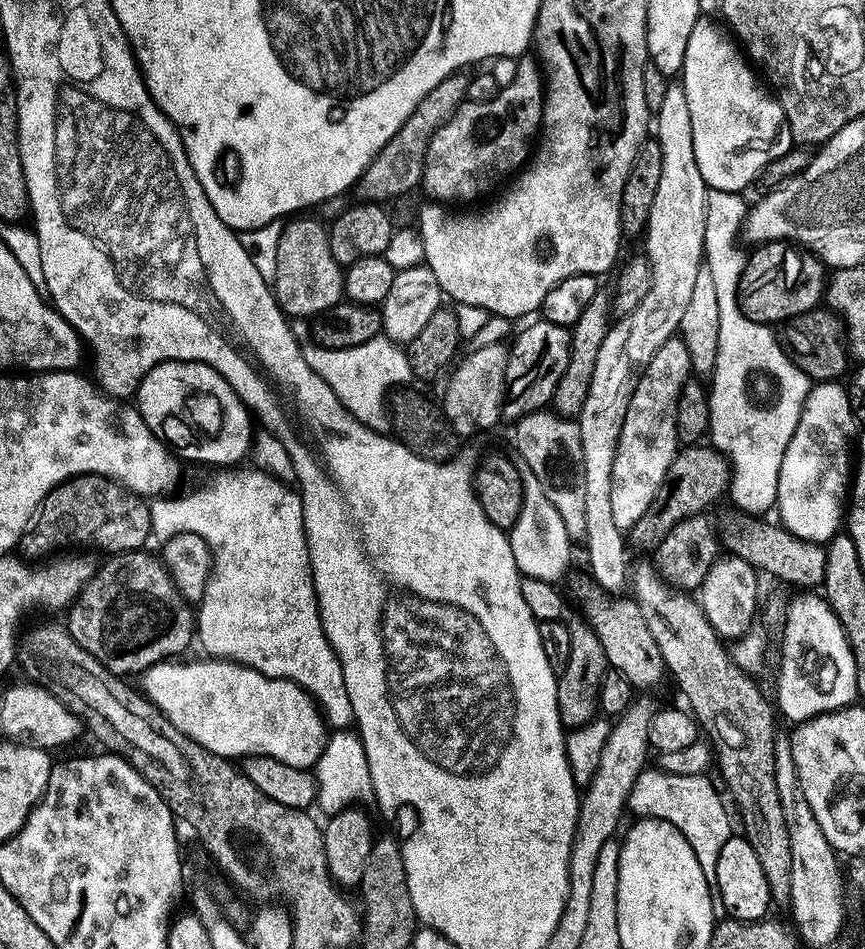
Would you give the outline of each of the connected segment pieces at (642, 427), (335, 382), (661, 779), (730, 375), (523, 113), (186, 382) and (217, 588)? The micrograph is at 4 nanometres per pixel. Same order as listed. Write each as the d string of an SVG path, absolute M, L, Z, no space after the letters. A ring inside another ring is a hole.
M682 342L663 344L650 358L644 367L644 373L636 383L637 395L630 398L630 406L626 410L626 418L622 422L622 434L618 438L618 446L614 454L614 474L610 486L610 510L614 514L614 522L622 530L627 530L638 522L638 518L646 512L650 502L654 502L654 494L658 494L658 486L666 478L666 470L670 470L670 462L674 462L678 444L673 425L678 418L678 395L669 396L668 408L664 408L664 400L660 396L643 396L643 392L652 392L664 379L668 372L683 377L691 362L690 351Z
M383 334L370 338L370 342L362 342L362 346L342 350L321 348L315 342L309 344L304 348L306 362L331 386L334 394L338 394L346 410L350 410L350 414L354 414L354 418L358 418L366 426L377 430L387 429L390 412L386 401L390 393L407 385L404 384L407 380L413 379L407 351Z
M651 766L644 768L641 770L639 775L637 776L635 783L633 784L631 788L631 792L628 795L628 802L627 802L627 809L631 812L631 810L635 813L634 816L638 818L645 818L645 819L655 819L655 820L664 820L670 822L671 825L674 825L676 829L680 833L683 834L683 836L686 838L688 842L690 842L691 848L694 850L695 857L698 858L698 862L700 867L702 868L702 872L706 877L706 882L708 889L710 890L710 896L711 896L711 916L713 918L713 921L719 922L724 919L727 919L729 917L728 911L726 910L726 906L723 905L723 899L722 899L722 892L718 889L718 880L717 880L717 862L718 862L718 856L722 852L723 846L726 844L726 842L729 840L730 836L733 833L734 828L732 828L730 824L730 816L715 788L715 786L712 784L711 780L709 779L707 775L676 775L676 774L670 774L669 772L662 771L659 769L659 767Z
M712 189L707 194L703 230L704 266L712 277L719 309L717 354L710 373L712 382L708 384L711 408L708 438L714 446L720 444L720 440L728 440L728 444L732 444L732 440L740 440L740 432L748 432L748 436L752 436L752 432L768 432L768 440L764 440L764 436L760 436L760 440L752 440L752 444L760 444L760 448L752 448L752 452L785 452L800 419L792 416L792 428L788 428L788 436L780 436L780 428L784 428L784 412L792 412L792 408L801 412L811 383L804 372L790 362L777 341L775 331L769 325L746 318L737 302L736 289L740 287L741 275L747 264L747 255L742 254L738 246L741 225L748 211L744 206L744 198L741 193ZM758 372L776 380L777 398L768 408L756 406L748 394L750 376ZM772 436L780 436L780 448L772 448L772 444L776 444Z
M528 59L519 61L514 80L501 87L489 104L461 104L456 113L434 134L434 138L430 138L422 181L422 192L428 195L429 201L452 206L451 204L460 204L463 200L476 200L479 196L486 195L495 184L502 183L504 179L507 181L525 167L542 128L546 95L546 80L542 75L541 65L535 59Z
M163 360L162 363L154 365L154 367L146 373L140 380L140 386L136 390L134 397L134 404L139 409L141 417L145 420L146 426L153 432L154 435L167 445L169 449L174 450L177 457L183 458L185 456L188 460L197 460L200 464L222 464L218 466L236 466L241 463L240 459L249 455L250 449L253 445L254 417L249 412L247 406L242 402L242 398L238 398L236 391L230 386L230 382L226 382L226 378L222 378L222 374L218 374L210 366L199 364L197 360Z
M253 466L244 467L239 467L237 470L219 471L222 473L214 477L209 484L204 484L201 488L196 488L193 492L186 493L185 496L168 494L163 498L153 499L150 504L152 509L152 536L155 539L158 538L157 541L163 542L174 538L174 534L198 534L198 538L205 539L206 544L212 548L210 580L206 584L206 594L200 599L198 611L195 613L195 635L198 637L198 644L204 647L203 655L205 657L244 664L247 668L253 668L262 674L273 676L279 680L293 680L295 684L300 685L316 701L325 721L333 729L347 729L353 723L352 707L350 706L350 698L346 694L346 682L342 678L342 666L338 662L336 652L330 646L330 642L322 630L320 611L316 605L316 591L312 585L312 568L308 564L308 547L306 546L304 515L302 514L302 502L300 501L299 491L295 487L286 485L282 481L276 480L272 475L268 475Z

